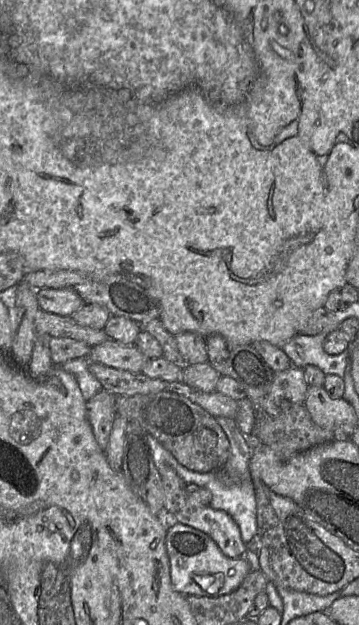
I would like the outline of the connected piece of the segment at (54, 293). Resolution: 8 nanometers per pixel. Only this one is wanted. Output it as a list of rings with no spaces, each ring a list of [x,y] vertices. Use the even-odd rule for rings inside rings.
[[[43,288],[36,296],[42,310],[60,316],[71,316],[86,304],[72,288]]]

